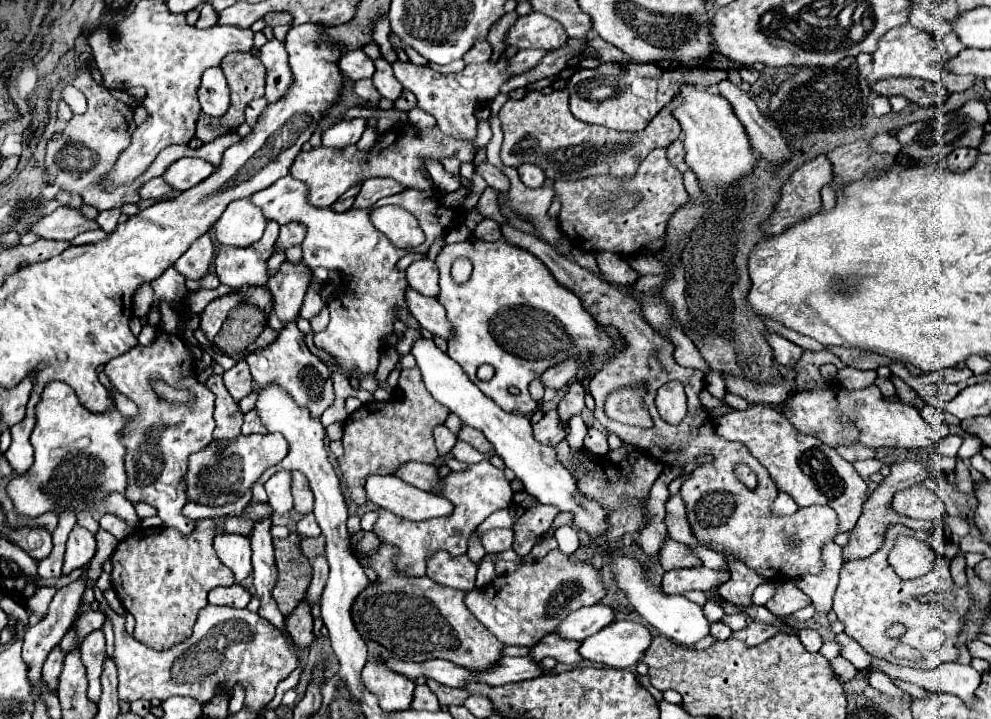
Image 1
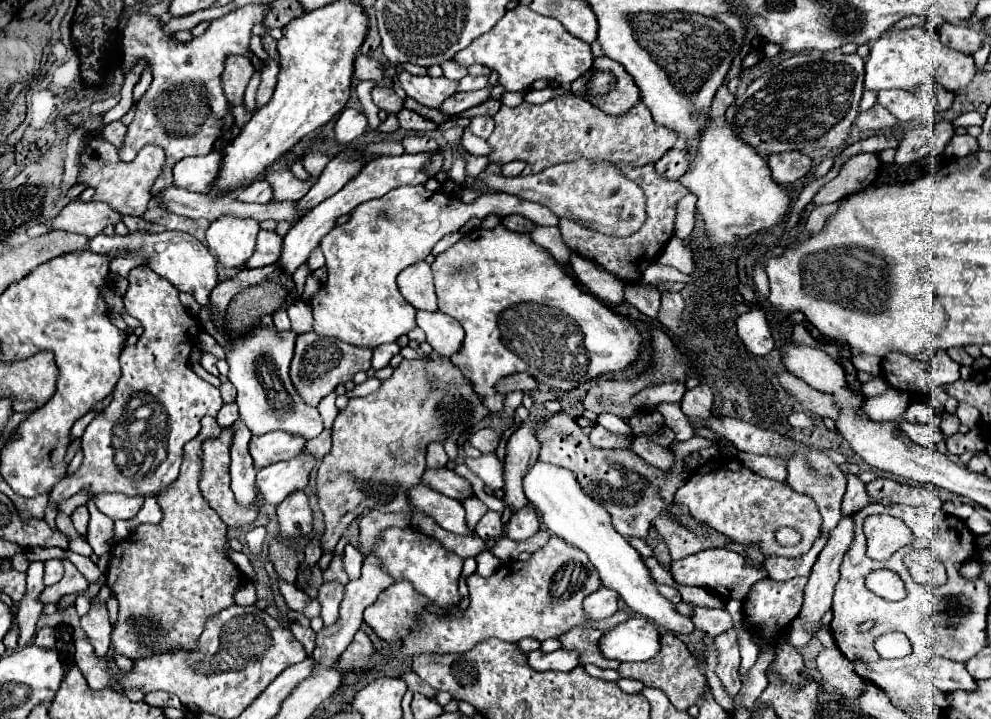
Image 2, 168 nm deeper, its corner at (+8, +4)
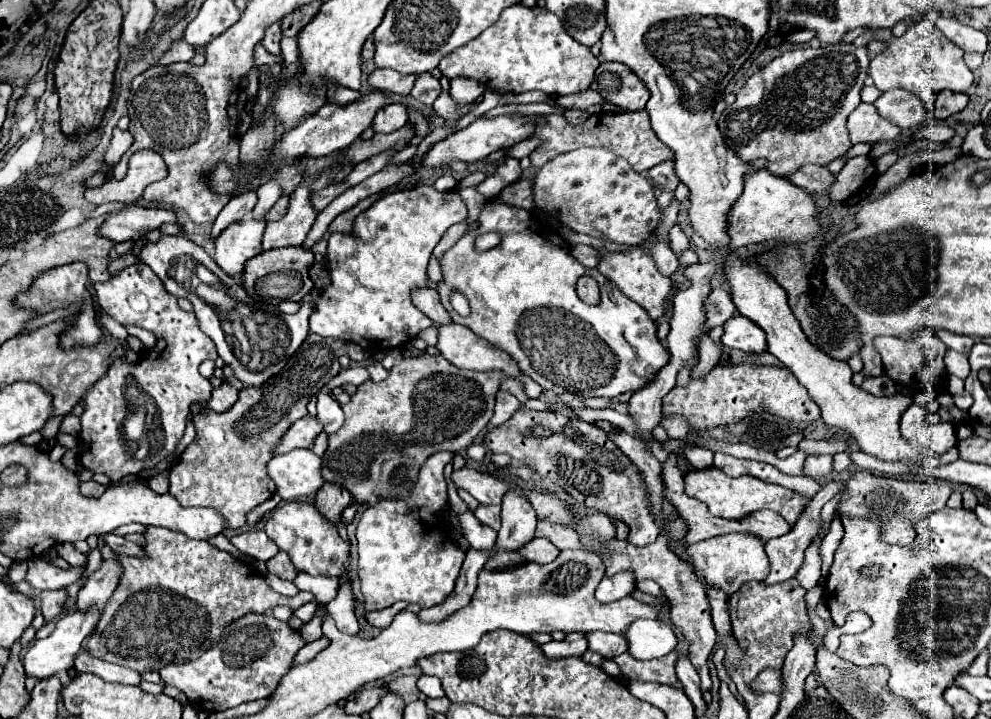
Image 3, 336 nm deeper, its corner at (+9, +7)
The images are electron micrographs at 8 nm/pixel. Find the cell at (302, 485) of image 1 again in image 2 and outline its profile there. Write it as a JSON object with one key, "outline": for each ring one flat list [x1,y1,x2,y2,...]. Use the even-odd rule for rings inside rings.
{"outline":[[294,490,286,500,278,504,280,540,306,536,312,530,312,510,304,490]]}

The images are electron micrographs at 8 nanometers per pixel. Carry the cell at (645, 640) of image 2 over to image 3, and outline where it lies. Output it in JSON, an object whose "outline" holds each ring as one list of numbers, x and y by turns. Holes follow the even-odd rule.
{"outline":[[637,619,627,631,629,653,635,659,659,659,677,647,677,637,671,625,655,619]]}

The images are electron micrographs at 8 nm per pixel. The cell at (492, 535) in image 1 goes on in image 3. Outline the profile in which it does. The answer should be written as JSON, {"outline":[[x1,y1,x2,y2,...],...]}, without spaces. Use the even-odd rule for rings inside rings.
{"outline":[[479,505,473,515,487,527,499,531,501,527,501,519,499,519,499,513,501,513,501,507,499,505]]}

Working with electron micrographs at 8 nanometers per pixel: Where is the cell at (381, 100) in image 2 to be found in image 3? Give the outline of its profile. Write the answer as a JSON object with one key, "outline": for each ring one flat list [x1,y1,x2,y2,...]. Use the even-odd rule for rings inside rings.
{"outline":[[395,103,393,107,385,107,383,111,379,111,375,115,373,131,375,133,393,133,393,131,401,129,407,123,407,119,409,119,409,115,407,115,405,105]]}

